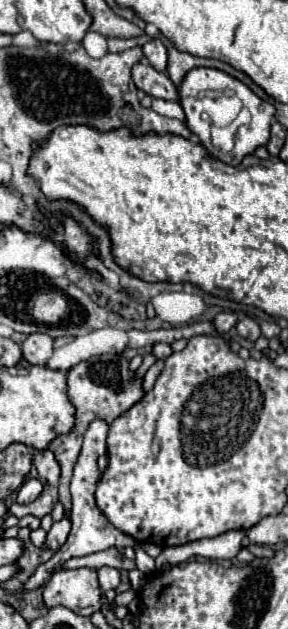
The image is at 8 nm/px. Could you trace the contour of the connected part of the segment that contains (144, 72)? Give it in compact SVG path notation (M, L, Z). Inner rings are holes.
M145 64L133 66L133 82L139 90L143 90L145 94L149 94L153 98L165 98L165 100L171 100L171 102L179 100L179 90L169 80L169 76L165 72L155 70L149 64L147 66Z

